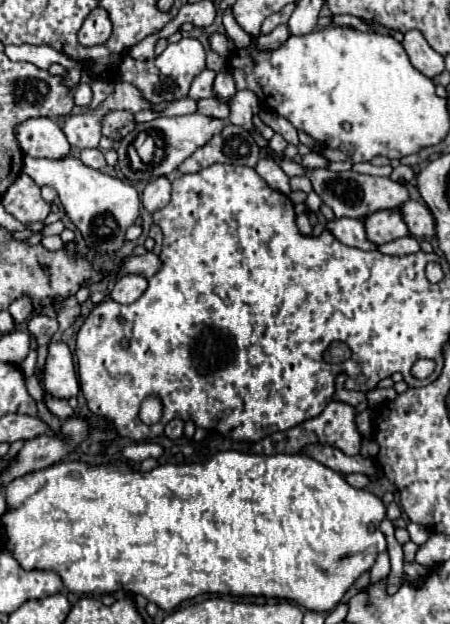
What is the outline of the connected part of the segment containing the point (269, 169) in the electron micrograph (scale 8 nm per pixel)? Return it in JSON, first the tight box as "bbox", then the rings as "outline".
{"bbox":[254,156,290,194],"outline":[[[264,156],[258,160],[258,164],[254,166],[254,170],[270,184],[270,188],[282,192],[282,194],[290,194],[290,178],[288,174],[270,158]]]}

